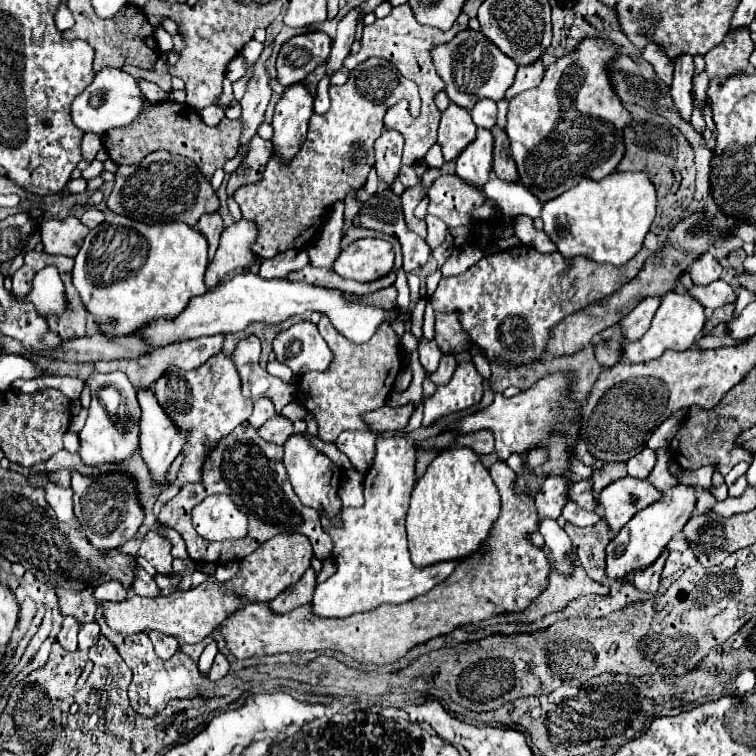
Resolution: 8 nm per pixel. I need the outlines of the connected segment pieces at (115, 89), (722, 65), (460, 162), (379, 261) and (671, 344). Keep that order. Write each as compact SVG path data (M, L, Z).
M103 68L95 76L93 84L81 96L75 98L71 114L75 124L83 132L105 134L109 128L123 128L127 124L133 124L135 116L143 112L143 104L147 104L147 98L131 74L127 74L121 68Z
M735 28L735 32L727 32L723 44L717 44L705 56L705 70L709 78L725 78L731 74L745 72L754 49L749 28Z
M479 128L475 140L457 156L457 176L469 184L483 186L489 180L493 162L493 134L491 130Z
M359 238L339 254L333 268L341 278L357 282L377 280L393 268L393 246L379 238Z
M667 292L661 298L661 306L653 316L651 328L639 342L623 342L623 362L641 364L659 358L665 350L689 350L695 342L695 336L701 332L705 322L703 306L689 296L687 292Z

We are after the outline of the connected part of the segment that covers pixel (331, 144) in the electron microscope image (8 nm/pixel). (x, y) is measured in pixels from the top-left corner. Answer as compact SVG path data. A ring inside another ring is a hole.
M369 58L363 64L359 64L355 70L351 70L349 80L343 86L331 86L331 108L325 114L313 114L309 120L309 132L307 140L301 144L299 154L291 158L289 162L281 162L277 154L273 154L267 162L267 168L263 172L263 178L255 184L241 186L233 198L239 204L243 218L257 222L259 226L259 238L253 248L253 252L259 252L263 260L273 258L279 252L291 250L291 248L307 248L325 220L325 212L337 202L343 200L347 192L359 190L365 184L365 178L373 166L373 142L381 134L381 124L387 108L397 104L399 100L409 100L411 114L419 114L421 98L417 84L399 76L397 68L393 64L387 64L387 60Z

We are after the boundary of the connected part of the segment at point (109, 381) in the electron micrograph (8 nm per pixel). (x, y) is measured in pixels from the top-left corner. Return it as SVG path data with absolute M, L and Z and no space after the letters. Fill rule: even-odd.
M93 372L85 380L85 384L89 386L93 400L91 400L91 406L89 406L87 422L85 422L83 430L79 432L79 440L81 440L79 454L81 454L83 462L85 464L101 464L101 462L111 462L111 460L115 460L115 462L127 460L131 456L131 452L139 446L139 416L141 416L141 410L139 410L139 404L137 404L133 384L127 380L127 376L123 372L111 372L111 374ZM105 386L113 386L121 394L121 406L119 406L117 414L109 414L107 408L103 406L101 398L99 398L99 392Z

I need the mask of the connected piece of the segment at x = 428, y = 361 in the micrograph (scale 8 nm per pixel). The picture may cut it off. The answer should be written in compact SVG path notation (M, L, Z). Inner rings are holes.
M423 338L423 340L419 342L419 360L421 360L421 364L425 366L427 374L437 370L437 364L439 364L441 356L443 356L443 352L439 352L439 346L435 344L435 340L425 340L425 338Z

